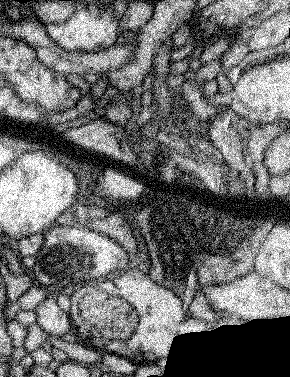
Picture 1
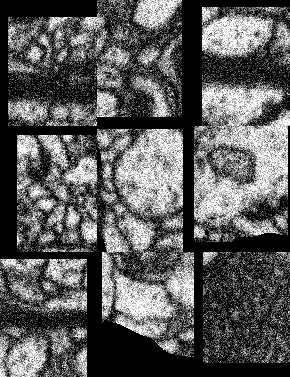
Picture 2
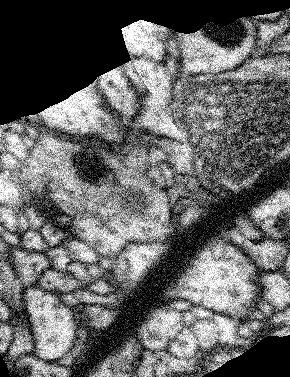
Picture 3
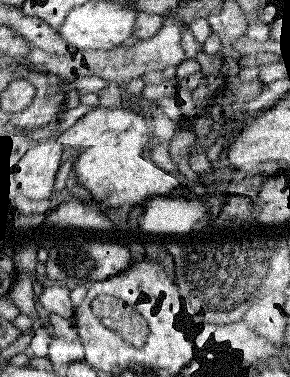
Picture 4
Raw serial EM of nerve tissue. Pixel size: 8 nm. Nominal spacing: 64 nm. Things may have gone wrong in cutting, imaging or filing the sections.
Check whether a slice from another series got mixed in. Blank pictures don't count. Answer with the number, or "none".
none

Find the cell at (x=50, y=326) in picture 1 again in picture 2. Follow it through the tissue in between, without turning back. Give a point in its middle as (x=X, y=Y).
(x=86, y=172)

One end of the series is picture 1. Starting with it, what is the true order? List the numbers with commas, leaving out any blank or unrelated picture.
1, 4, 2, 3

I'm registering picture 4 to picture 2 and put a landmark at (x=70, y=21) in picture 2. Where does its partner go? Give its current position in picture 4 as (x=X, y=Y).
(x=226, y=21)

